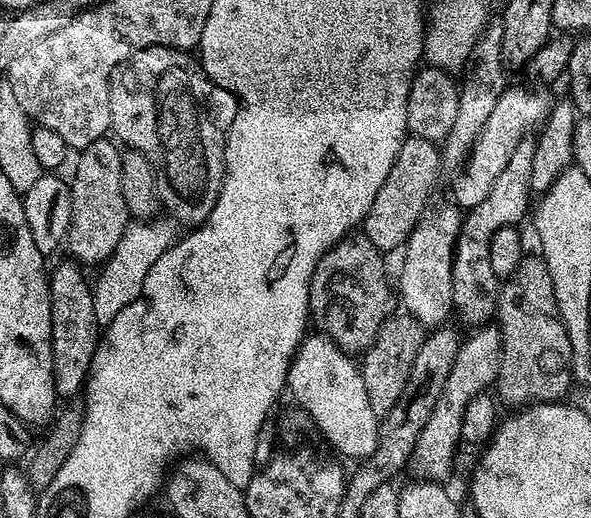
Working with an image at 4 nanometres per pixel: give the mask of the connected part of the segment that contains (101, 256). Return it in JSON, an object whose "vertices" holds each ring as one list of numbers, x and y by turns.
{"vertices":[[110,139,92,143,77,154,78,170,75,171,74,178,71,176,68,181,72,215,70,232,66,234,65,244,68,249,70,245,69,256,79,262,107,261,116,251,116,243,120,243,126,226,131,224,132,218,126,206,124,191,120,191,122,155,123,150]]}

